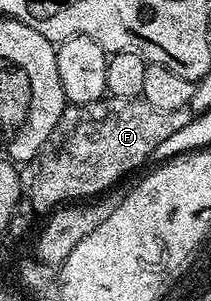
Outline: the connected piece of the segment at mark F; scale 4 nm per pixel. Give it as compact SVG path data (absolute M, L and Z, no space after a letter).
M103 97L91 103L67 106L56 129L52 129L48 141L44 141L42 148L21 168L20 178L25 202L30 202L34 211L49 213L67 203L92 199L111 190L129 171L136 170L142 162L145 164L150 154L155 151L156 145L161 145L163 141L168 141L168 137L172 137L172 133L184 129L184 125L188 125L191 118L189 110L161 111L148 105L141 97Z

